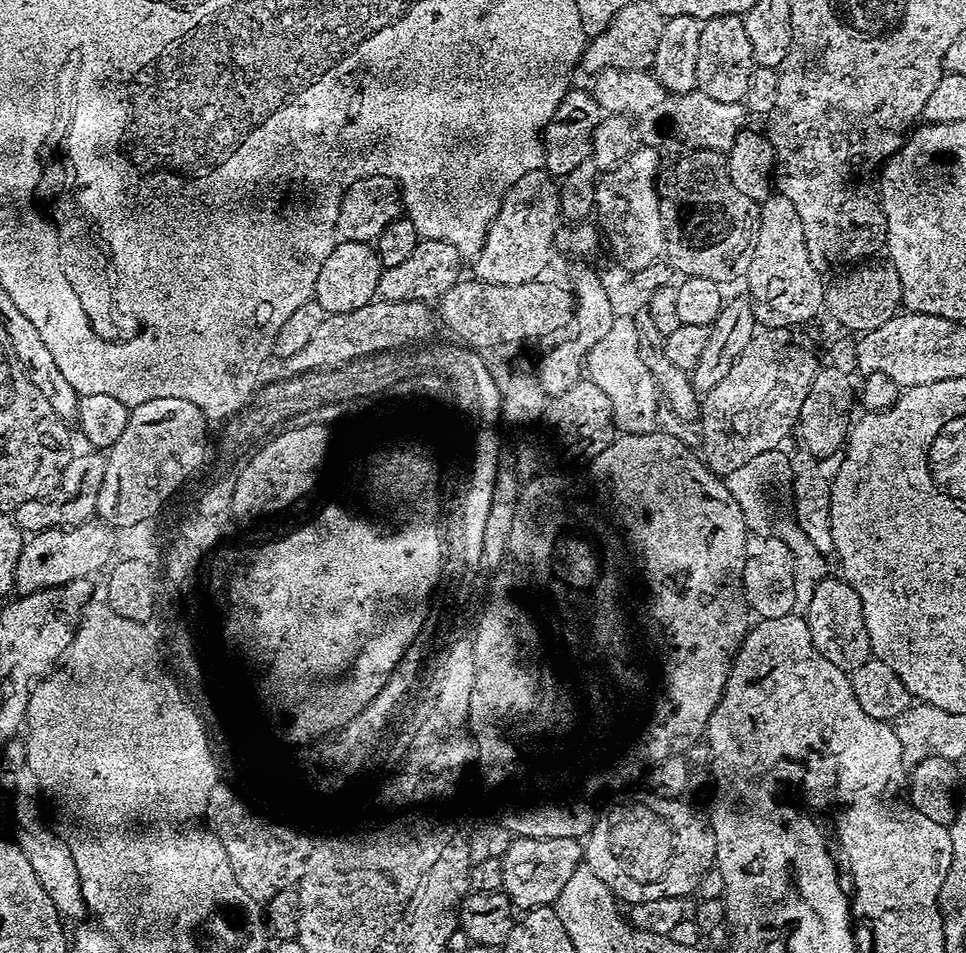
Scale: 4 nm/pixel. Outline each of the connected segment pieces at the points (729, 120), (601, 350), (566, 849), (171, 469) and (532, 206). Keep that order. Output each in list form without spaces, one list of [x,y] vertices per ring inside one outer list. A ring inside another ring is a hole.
[[[604,68],[595,73],[596,80],[590,91],[598,102],[601,113],[612,116],[629,116],[636,123],[641,145],[659,149],[660,140],[681,144],[688,152],[714,150],[727,153],[734,146],[741,132],[745,131],[750,113],[741,102],[717,102],[710,94],[694,92],[668,92],[657,82],[651,71],[623,72],[616,68]]]
[[[616,317],[610,334],[589,351],[586,376],[606,393],[606,398],[610,398],[614,422],[621,433],[646,434],[657,431],[656,415],[660,412],[660,404],[662,408],[662,393],[654,374],[646,370],[642,354],[638,354],[638,330],[633,317]]]
[[[515,837],[504,855],[504,894],[519,911],[555,905],[570,877],[583,863],[583,845],[577,839]]]
[[[153,398],[131,409],[122,438],[106,452],[106,478],[98,490],[96,516],[111,529],[155,521],[160,507],[203,466],[208,427],[208,417],[186,398]]]
[[[544,168],[522,174],[507,192],[487,232],[482,250],[473,259],[473,275],[496,285],[522,285],[543,277],[556,248],[559,220],[560,190],[557,181]]]

